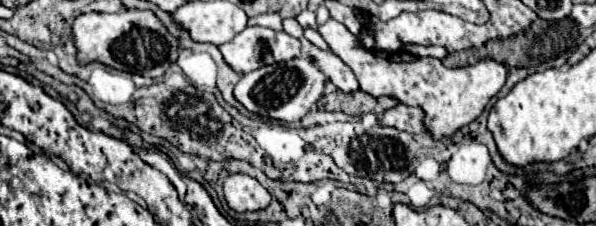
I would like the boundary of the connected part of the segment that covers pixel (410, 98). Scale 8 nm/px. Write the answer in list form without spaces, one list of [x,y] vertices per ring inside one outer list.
[[[329,19],[325,25],[313,23],[305,25],[315,31],[329,43],[335,55],[339,55],[357,75],[361,91],[373,95],[373,97],[393,97],[403,105],[417,105],[425,111],[423,125],[431,133],[433,139],[443,139],[453,135],[457,129],[469,125],[475,121],[491,97],[499,93],[499,89],[505,85],[507,69],[505,65],[485,59],[477,65],[459,67],[459,69],[447,69],[439,59],[433,57],[415,57],[411,53],[387,53],[377,49],[365,49],[359,47],[353,33],[339,21]]]

